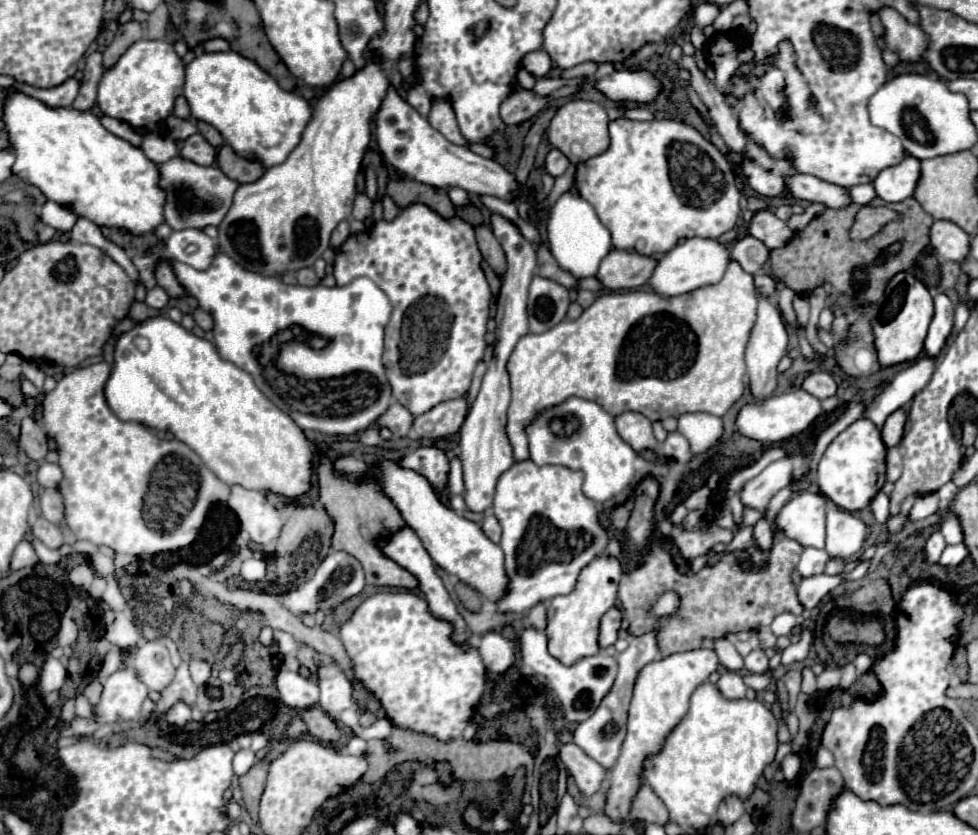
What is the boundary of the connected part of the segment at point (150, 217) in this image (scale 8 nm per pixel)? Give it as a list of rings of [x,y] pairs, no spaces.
[[[12,93],[8,95],[6,99],[6,107],[4,107],[4,123],[6,123],[6,131],[8,131],[8,137],[10,137],[10,143],[12,143],[12,149],[16,153],[16,163],[14,163],[14,173],[26,173],[30,183],[34,187],[38,187],[50,201],[70,209],[72,213],[76,213],[78,217],[86,217],[90,221],[94,221],[96,225],[100,227],[116,227],[116,229],[122,229],[126,233],[132,233],[132,235],[144,235],[144,233],[152,233],[160,223],[164,223],[164,205],[166,205],[166,191],[160,187],[160,171],[158,171],[158,165],[154,161],[150,161],[148,157],[144,157],[142,149],[140,147],[134,147],[132,143],[128,143],[126,139],[122,137],[116,137],[114,133],[106,131],[104,125],[100,123],[100,119],[96,115],[92,115],[90,111],[76,111],[76,109],[50,109],[46,105],[42,105],[42,101],[34,99],[34,97],[28,97],[28,95],[22,95],[22,93]]]

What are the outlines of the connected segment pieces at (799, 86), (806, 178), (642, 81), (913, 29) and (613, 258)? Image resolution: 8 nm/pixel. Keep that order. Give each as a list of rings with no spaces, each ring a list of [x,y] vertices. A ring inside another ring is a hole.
[[[786,39],[780,41],[778,51],[774,55],[770,55],[764,63],[754,63],[750,73],[754,77],[762,77],[766,71],[770,71],[774,67],[784,73],[784,91],[782,93],[784,93],[786,101],[784,101],[784,107],[782,107],[780,127],[782,129],[792,129],[792,131],[798,131],[798,133],[804,133],[804,135],[808,135],[808,133],[824,133],[828,129],[828,125],[826,125],[826,121],[822,119],[822,115],[818,111],[818,105],[816,105],[816,101],[814,101],[812,93],[810,93],[808,81],[804,79],[804,75],[800,73],[798,65],[796,65],[796,53],[794,53],[794,47],[792,47],[790,41],[786,41]]]
[[[796,173],[790,179],[786,179],[786,187],[788,187],[786,191],[792,193],[794,197],[806,199],[806,201],[816,201],[830,209],[844,209],[852,203],[852,197],[846,187],[822,181],[814,175]]]
[[[602,63],[596,71],[596,87],[612,101],[648,103],[660,93],[660,81],[648,71],[622,69],[616,71],[612,63]]]
[[[882,9],[880,19],[886,27],[886,45],[890,51],[894,51],[900,61],[920,61],[930,45],[930,39],[926,33],[918,27],[908,23],[898,11],[894,9]]]
[[[612,249],[602,259],[596,277],[604,283],[606,289],[636,289],[652,277],[656,263],[656,259],[636,251]]]

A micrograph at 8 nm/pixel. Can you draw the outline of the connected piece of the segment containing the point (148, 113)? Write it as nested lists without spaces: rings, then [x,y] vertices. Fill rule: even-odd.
[[[140,39],[134,43],[120,61],[104,71],[98,85],[98,107],[104,115],[130,123],[136,131],[162,131],[164,121],[172,115],[174,99],[184,89],[184,63],[176,55],[172,43]]]

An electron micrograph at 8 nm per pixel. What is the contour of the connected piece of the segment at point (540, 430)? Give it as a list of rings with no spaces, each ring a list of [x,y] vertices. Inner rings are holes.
[[[570,397],[564,403],[546,409],[528,427],[528,439],[530,457],[534,463],[564,465],[568,469],[582,471],[582,493],[596,503],[604,503],[632,485],[634,459],[638,453],[618,435],[614,417],[606,413],[598,403]]]

